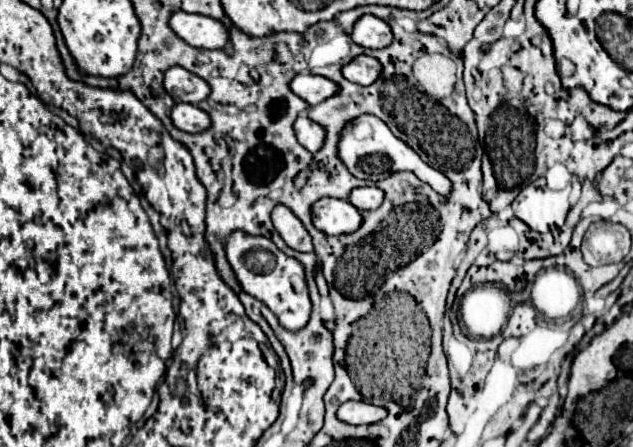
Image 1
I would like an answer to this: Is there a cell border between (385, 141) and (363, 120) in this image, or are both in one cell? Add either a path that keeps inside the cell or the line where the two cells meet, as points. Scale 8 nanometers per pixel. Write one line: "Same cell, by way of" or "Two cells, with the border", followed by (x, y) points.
Same cell, by way of (373, 122)

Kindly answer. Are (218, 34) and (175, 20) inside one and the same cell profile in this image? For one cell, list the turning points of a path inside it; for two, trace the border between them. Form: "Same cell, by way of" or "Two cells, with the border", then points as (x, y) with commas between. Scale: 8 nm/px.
Same cell, by way of (203, 30)

